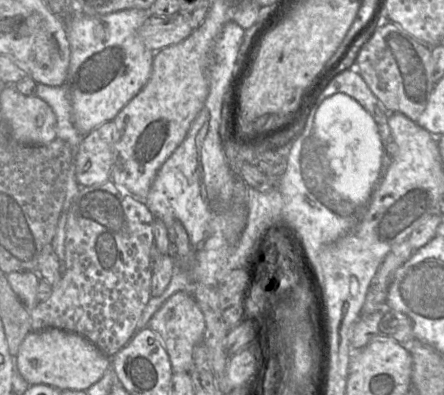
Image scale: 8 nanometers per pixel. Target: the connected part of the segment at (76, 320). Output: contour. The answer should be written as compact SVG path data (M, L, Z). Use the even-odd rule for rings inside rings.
M112 180L106 181L101 185L81 187L66 214L65 271L62 274L59 283L55 286L51 286L52 294L49 299L44 302L39 302L32 310L30 310L31 328L32 330L57 328L82 335L96 345L108 357L113 357L135 335L137 323L142 316L148 301L152 297L150 250L154 244L154 216L146 206L144 200L135 198L131 194L126 193L123 189L116 186Z

